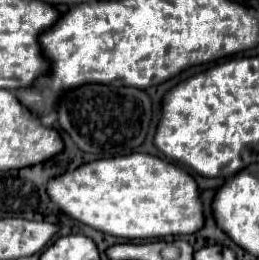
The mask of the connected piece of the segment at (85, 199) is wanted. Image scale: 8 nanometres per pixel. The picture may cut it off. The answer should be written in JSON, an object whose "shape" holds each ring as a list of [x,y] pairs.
{"shape":[[[150,154],[94,160],[50,180],[48,194],[68,216],[120,238],[194,234],[204,226],[204,204],[196,180],[184,168]]]}

